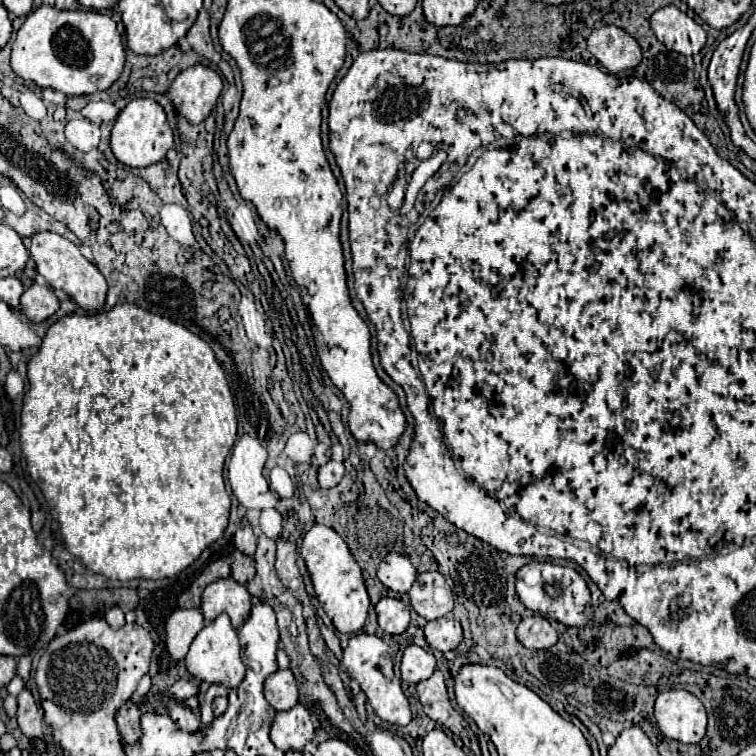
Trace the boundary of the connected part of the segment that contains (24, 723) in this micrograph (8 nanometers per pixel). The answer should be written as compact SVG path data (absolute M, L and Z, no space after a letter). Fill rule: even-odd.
M24 689L20 695L18 695L18 713L16 713L16 719L18 719L18 727L20 731L34 739L34 737L42 737L44 731L42 731L42 723L44 723L44 711L42 707L36 703L36 699L32 697L30 689Z

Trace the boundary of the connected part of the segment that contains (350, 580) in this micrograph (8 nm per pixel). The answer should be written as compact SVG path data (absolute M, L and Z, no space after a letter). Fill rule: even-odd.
M314 525L302 539L300 553L310 569L310 577L318 595L318 601L326 615L332 619L334 627L340 633L356 633L364 627L370 607L370 597L362 579L362 569L358 567L356 559L352 557L348 545L342 537L326 525Z

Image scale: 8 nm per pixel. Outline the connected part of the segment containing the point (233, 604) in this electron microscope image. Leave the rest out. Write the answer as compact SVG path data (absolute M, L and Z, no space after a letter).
M232 577L214 581L202 593L202 613L206 621L212 621L220 613L228 613L232 625L238 629L248 619L250 593Z

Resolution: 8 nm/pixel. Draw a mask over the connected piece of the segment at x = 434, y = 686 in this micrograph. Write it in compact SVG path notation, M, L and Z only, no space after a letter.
M436 669L430 679L416 685L416 691L418 691L418 699L424 707L424 713L432 721L450 729L454 735L460 735L468 727L466 719L458 711L454 711L454 707L450 705L450 697L448 697L448 689L446 689L442 671Z

